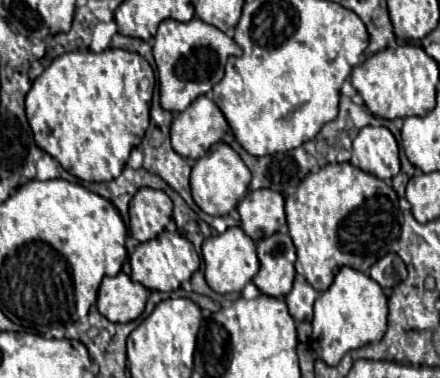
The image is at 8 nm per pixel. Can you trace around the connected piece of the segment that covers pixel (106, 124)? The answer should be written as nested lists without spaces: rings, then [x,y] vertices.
[[[107,48],[99,54],[65,52],[57,56],[51,66],[45,68],[45,72],[33,82],[33,88],[25,100],[27,120],[37,146],[51,154],[69,174],[87,182],[109,182],[121,174],[129,152],[143,140],[150,121],[153,88],[155,74],[149,62],[135,52],[115,48]]]

